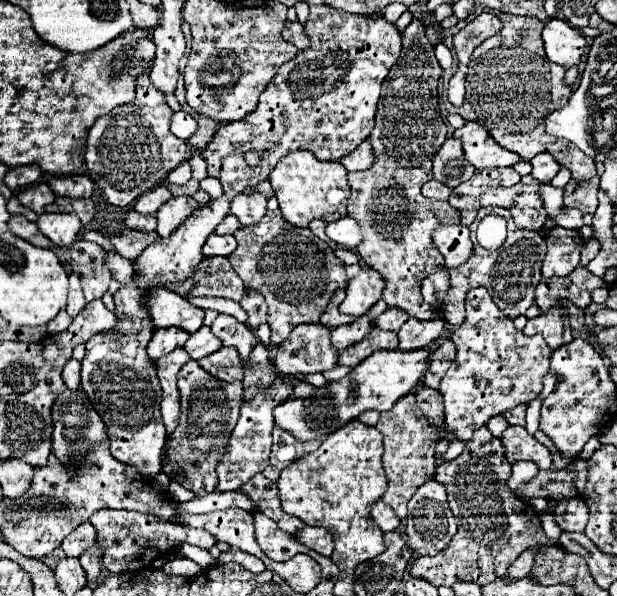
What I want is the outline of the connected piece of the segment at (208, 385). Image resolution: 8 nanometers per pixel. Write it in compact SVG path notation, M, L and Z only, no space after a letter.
M188 361L178 373L178 389L182 413L176 431L164 447L162 472L193 491L196 497L202 497L216 489L216 465L226 451L232 429L240 417L242 381L224 383L206 373L196 361Z

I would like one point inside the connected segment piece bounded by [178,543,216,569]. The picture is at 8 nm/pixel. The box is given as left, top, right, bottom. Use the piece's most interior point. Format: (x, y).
(201, 556)

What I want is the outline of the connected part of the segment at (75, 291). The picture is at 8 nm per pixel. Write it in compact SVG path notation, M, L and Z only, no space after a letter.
M70 273L70 293L68 293L68 315L70 317L76 317L78 311L84 307L86 299L82 295L82 287L80 287L80 281L78 281L78 275L76 273Z

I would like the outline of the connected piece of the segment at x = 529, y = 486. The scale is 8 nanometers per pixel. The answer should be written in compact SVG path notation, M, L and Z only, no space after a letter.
M540 429L534 433L534 437L550 449L554 461L550 469L540 471L532 481L528 481L522 487L522 493L528 499L544 497L552 503L582 499L586 491L586 479L588 479L588 461L578 455L562 457L562 453L558 453L558 447L550 443L550 439L546 439Z

